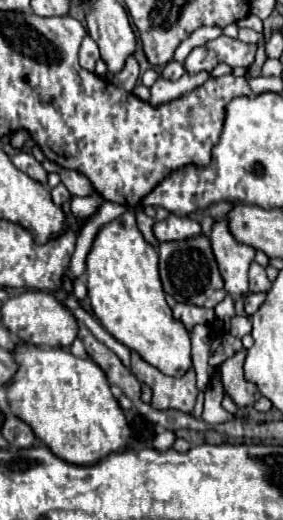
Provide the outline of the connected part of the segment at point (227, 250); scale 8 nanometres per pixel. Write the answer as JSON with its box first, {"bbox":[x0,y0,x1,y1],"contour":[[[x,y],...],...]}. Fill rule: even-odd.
{"bbox":[210,222,256,298],"contour":[[[216,222],[210,234],[212,250],[224,278],[224,288],[230,296],[240,298],[248,294],[248,266],[254,260],[256,250],[240,244],[228,230],[228,222]]]}

